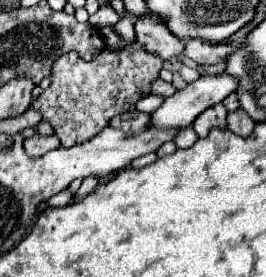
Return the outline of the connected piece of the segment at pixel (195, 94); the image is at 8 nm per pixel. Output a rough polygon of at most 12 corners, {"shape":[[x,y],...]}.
{"shape":[[199,77],[153,111],[149,127],[189,127],[221,103],[237,79]]}

